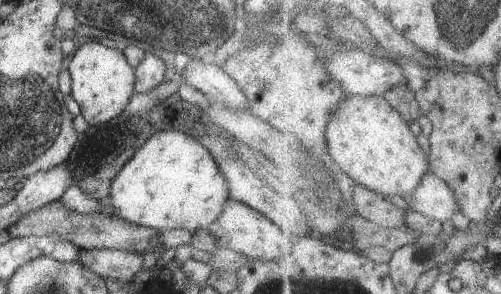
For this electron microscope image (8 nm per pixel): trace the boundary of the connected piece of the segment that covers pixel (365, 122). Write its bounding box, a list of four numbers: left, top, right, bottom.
[327,94,432,199]

